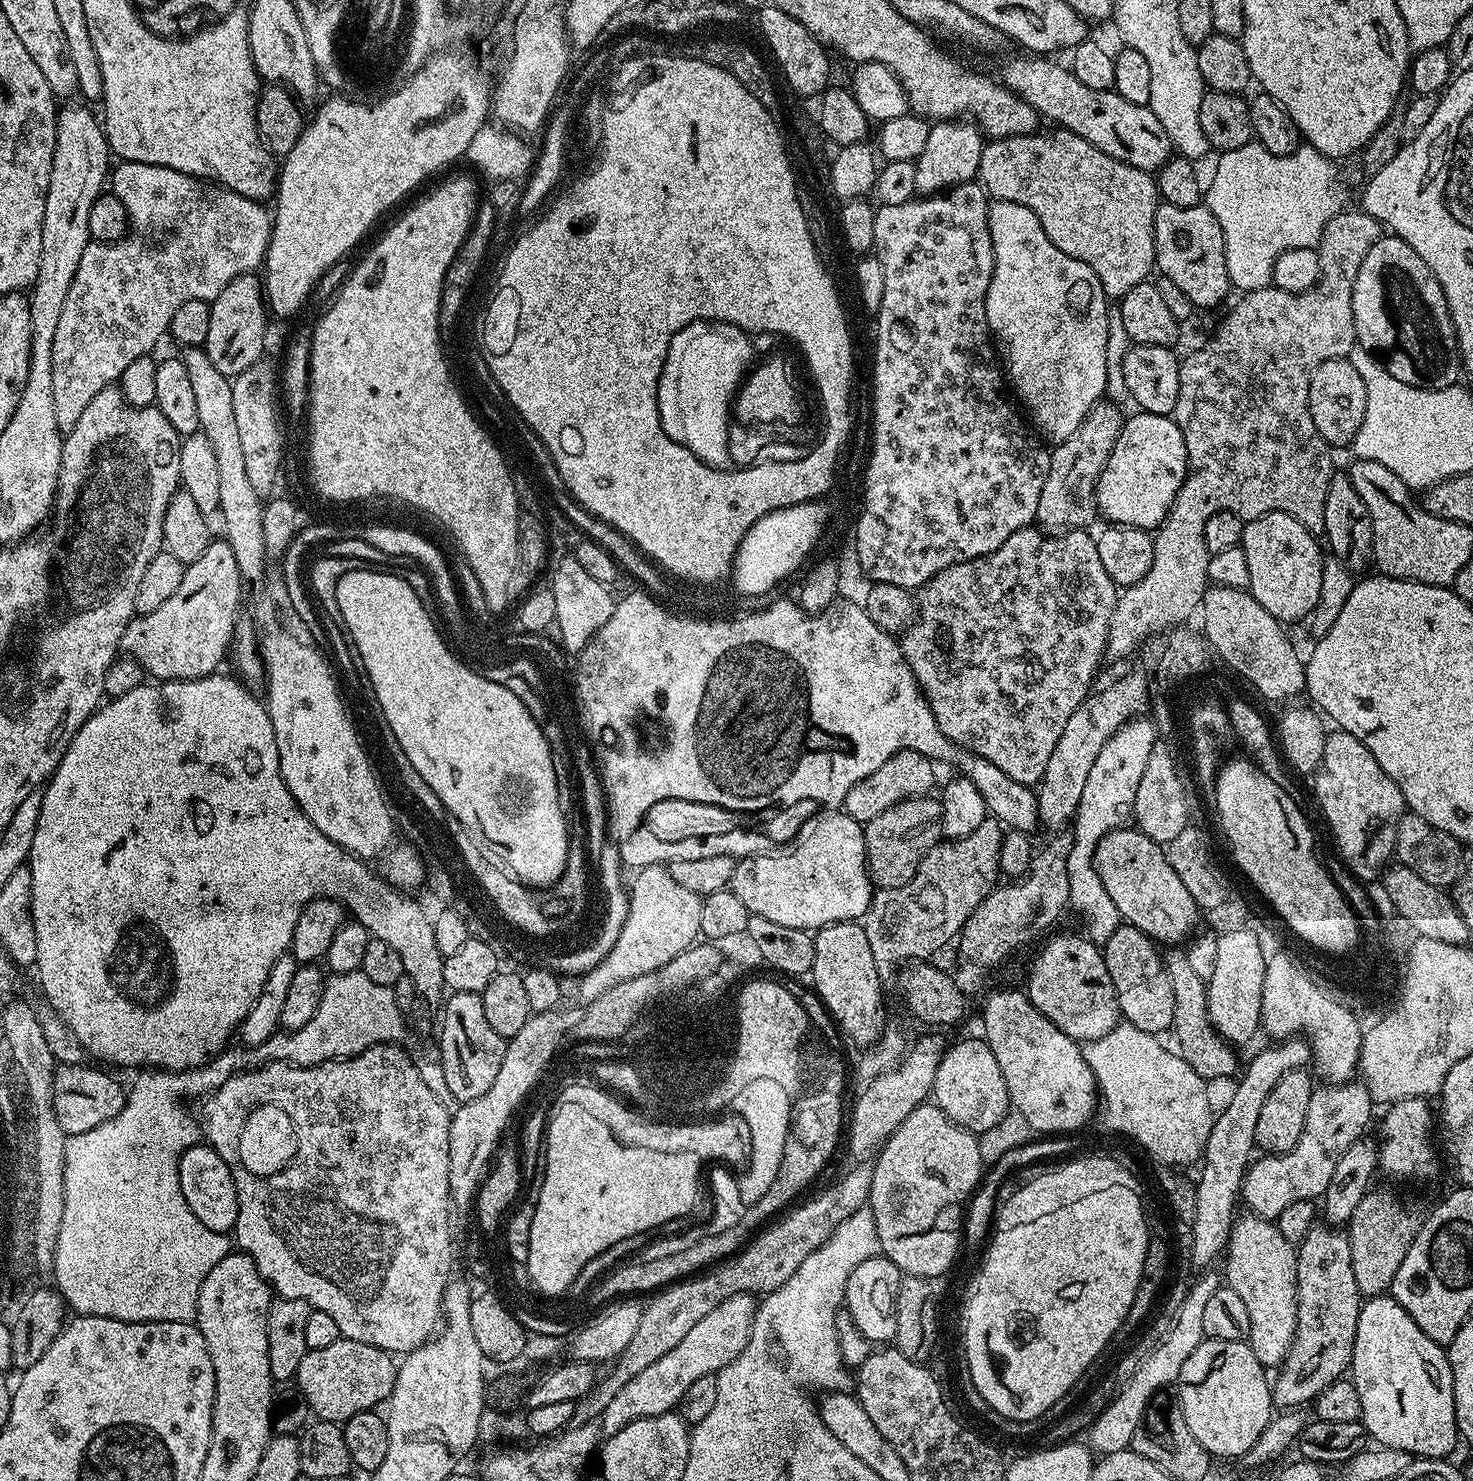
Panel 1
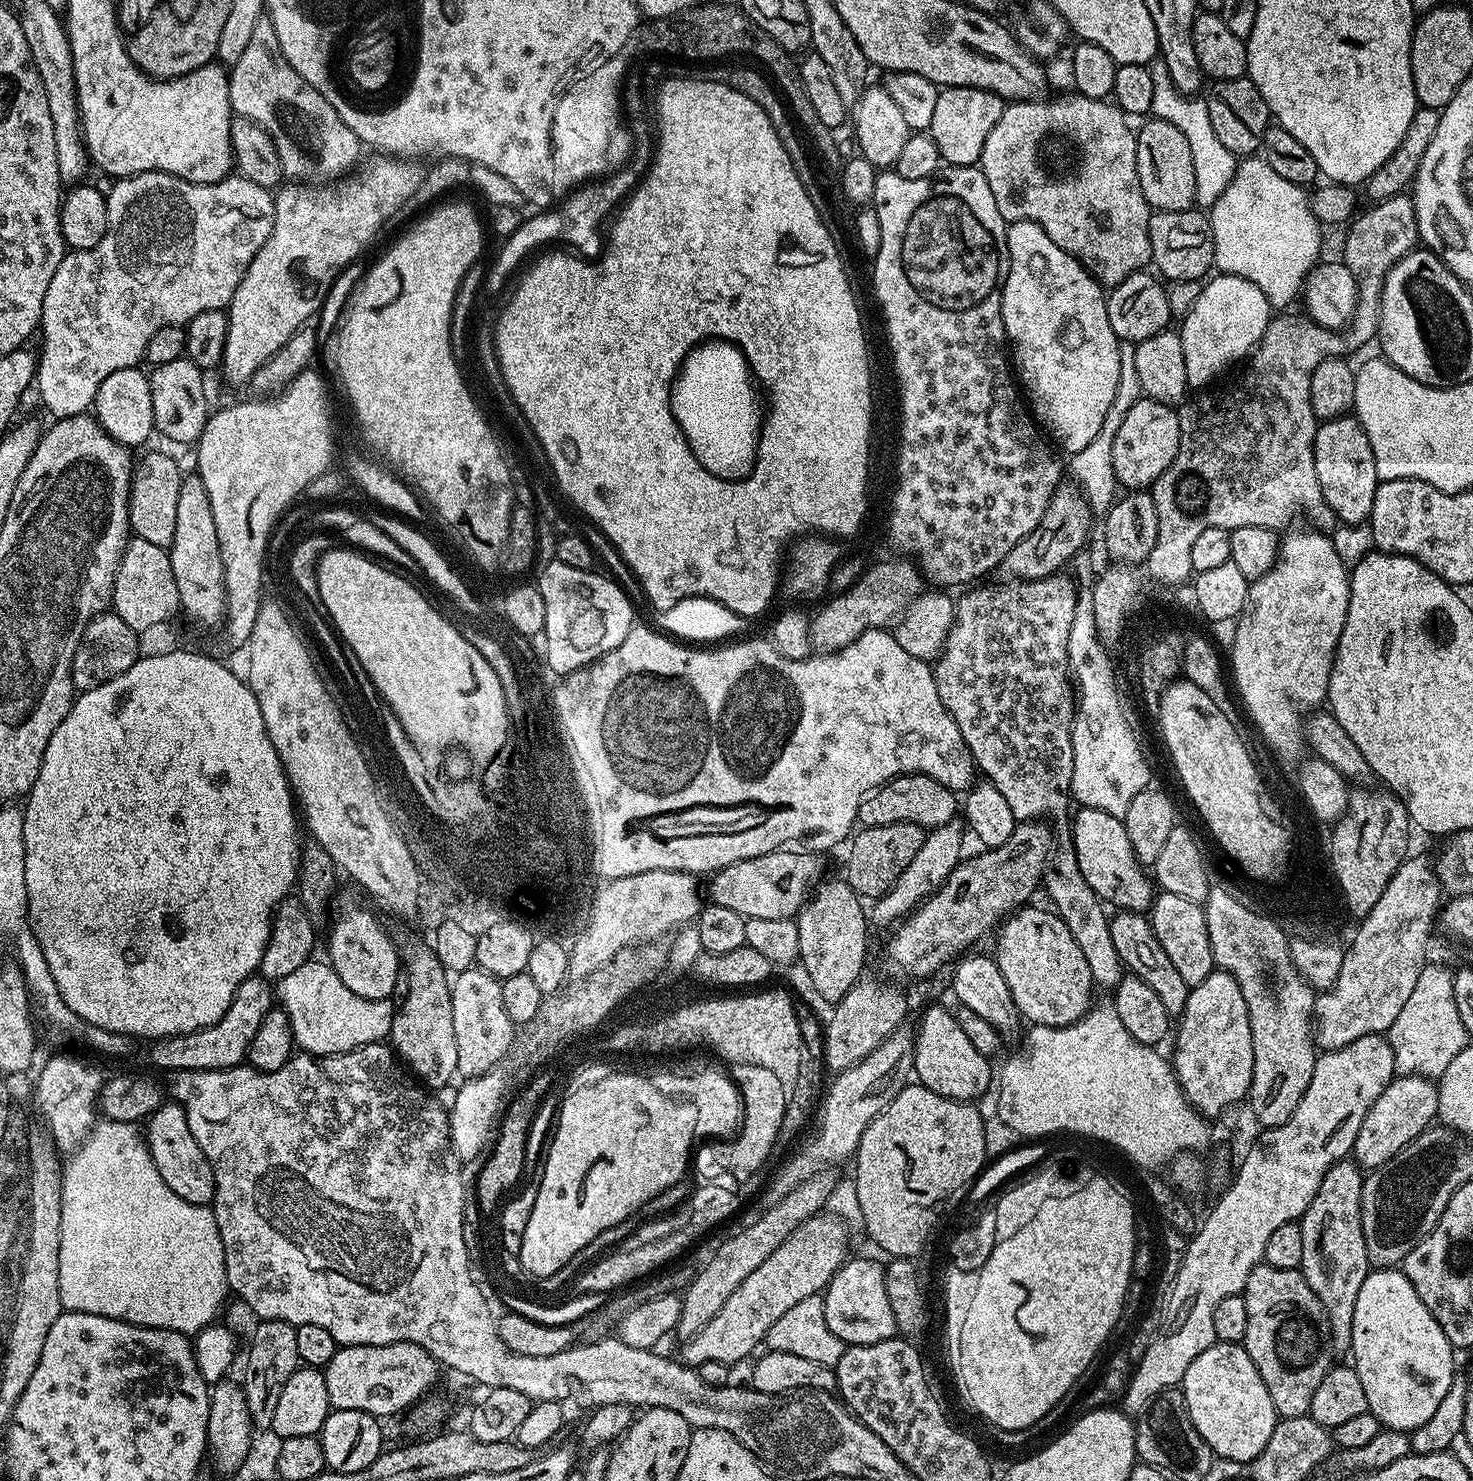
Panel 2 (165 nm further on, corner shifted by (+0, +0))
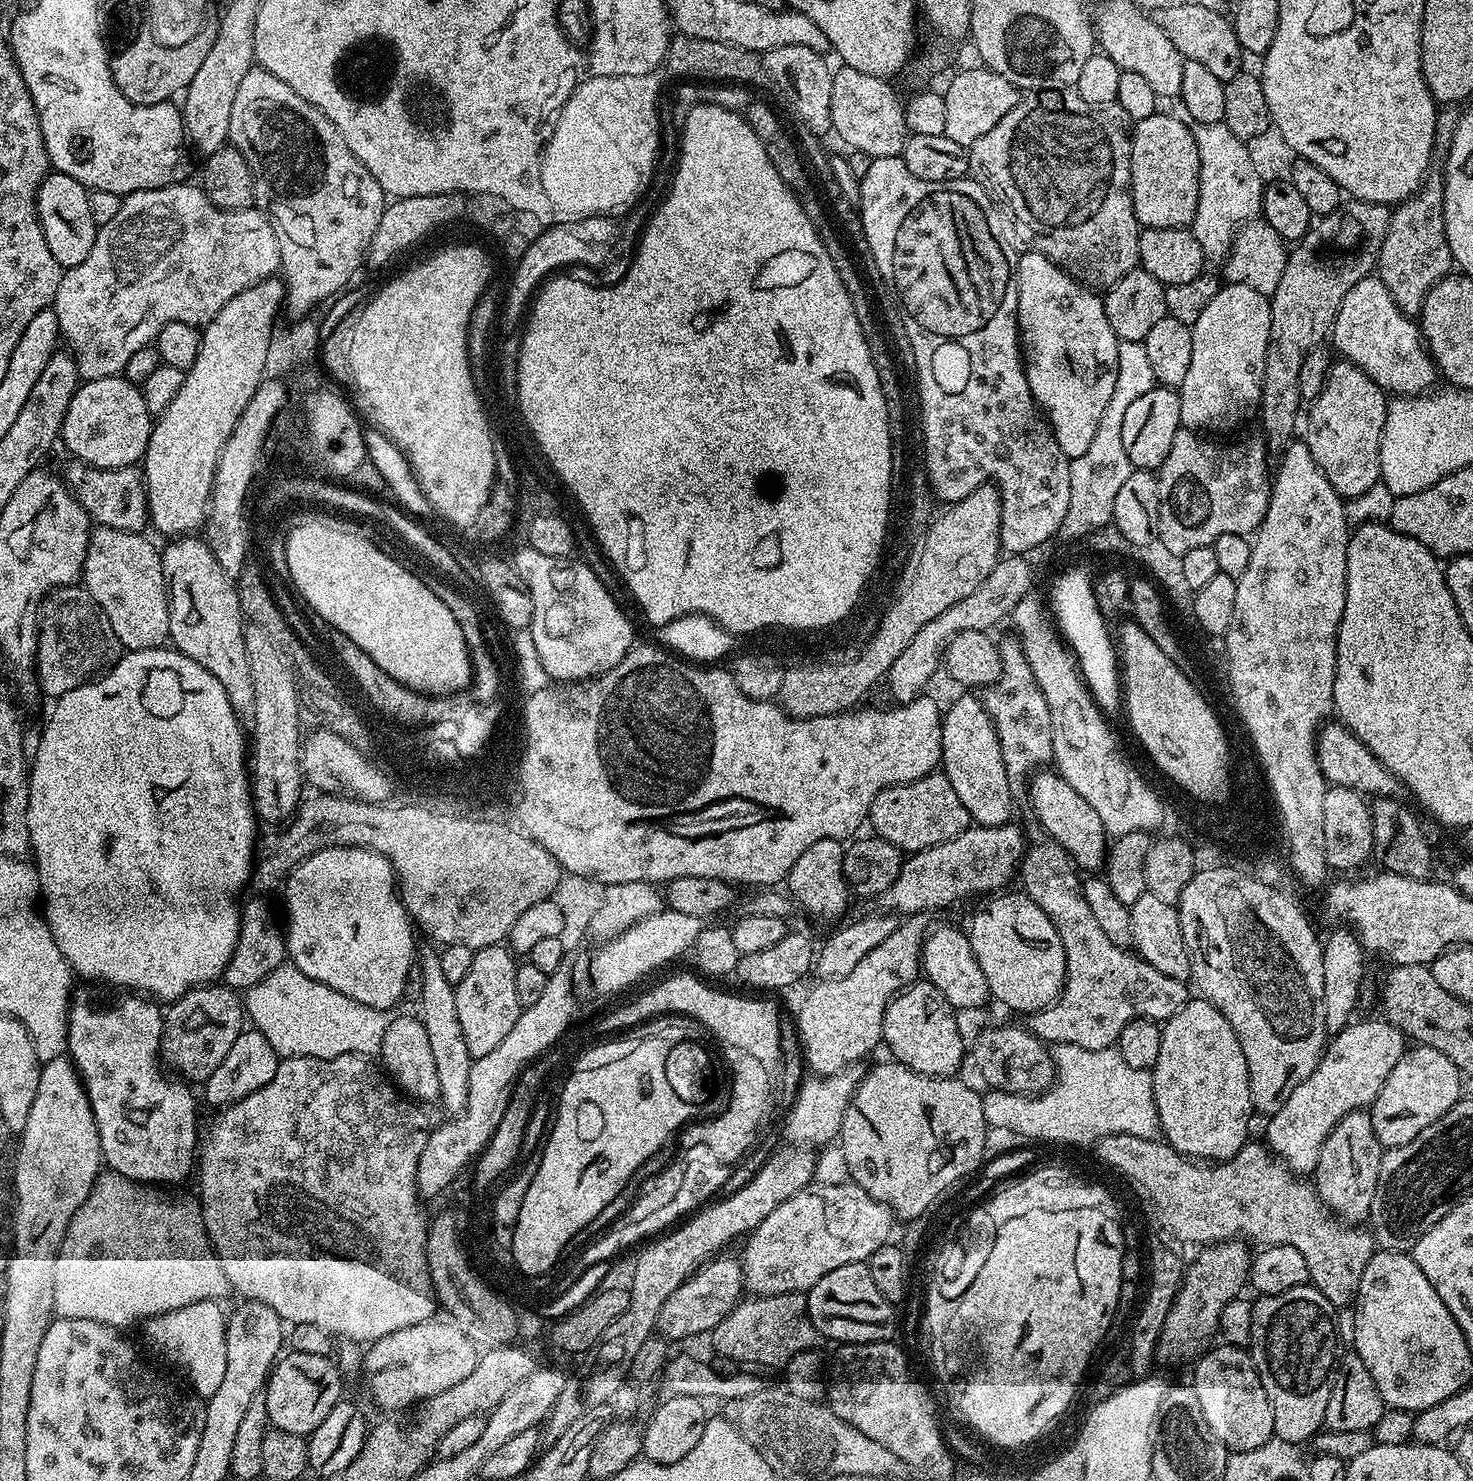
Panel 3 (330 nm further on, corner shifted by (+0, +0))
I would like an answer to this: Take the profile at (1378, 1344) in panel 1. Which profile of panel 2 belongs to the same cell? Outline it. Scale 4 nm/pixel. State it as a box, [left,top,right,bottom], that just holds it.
[1350,1267,1457,1434]

